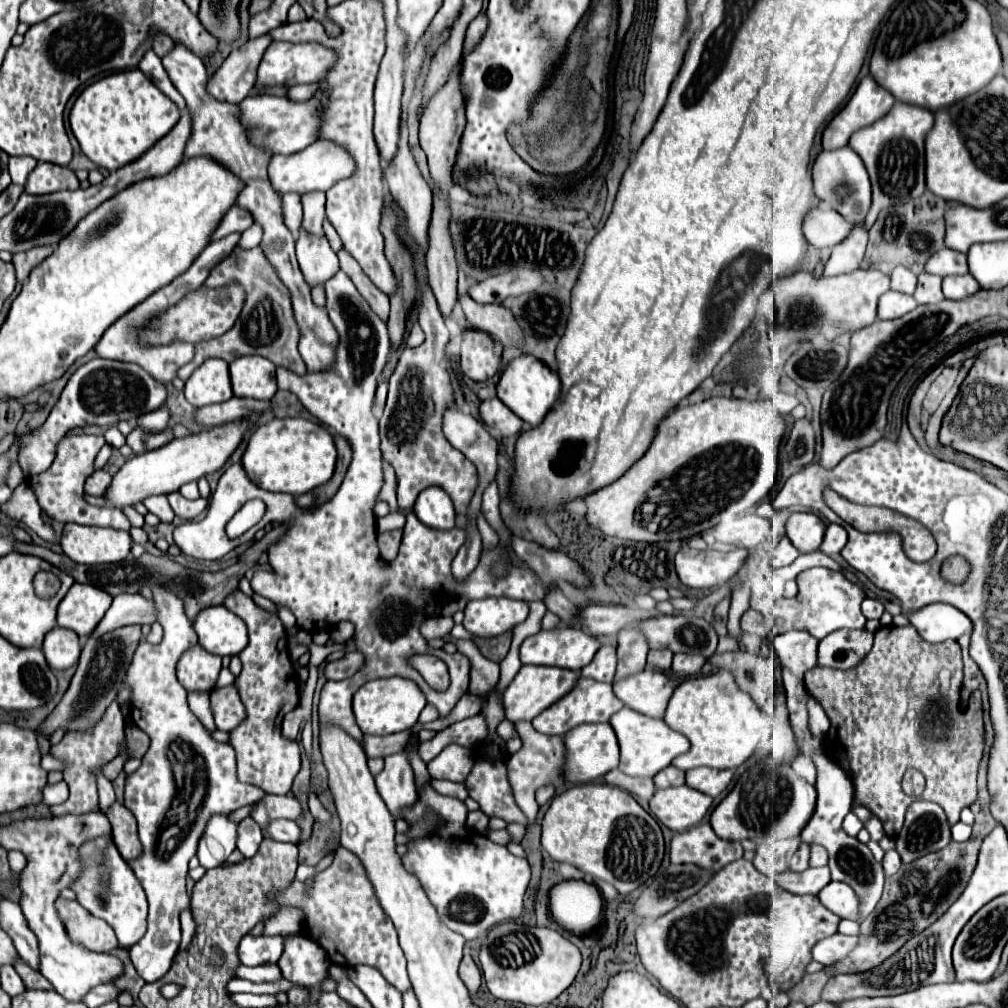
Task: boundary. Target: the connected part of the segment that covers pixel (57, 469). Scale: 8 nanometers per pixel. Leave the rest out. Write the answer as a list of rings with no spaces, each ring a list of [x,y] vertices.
[[[64,435],[56,445],[56,457],[52,465],[34,477],[28,477],[28,485],[36,493],[40,501],[40,509],[54,521],[62,523],[80,523],[80,525],[98,525],[98,527],[112,527],[112,529],[130,529],[130,521],[118,507],[92,507],[84,499],[84,481],[94,473],[94,459],[104,445],[104,437],[96,435]]]

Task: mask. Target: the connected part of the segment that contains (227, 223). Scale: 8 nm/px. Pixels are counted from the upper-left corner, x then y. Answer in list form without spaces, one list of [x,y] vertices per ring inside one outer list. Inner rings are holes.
[[[234,205],[234,207],[224,215],[224,219],[222,219],[222,223],[218,225],[218,229],[214,231],[212,239],[226,237],[228,233],[234,233],[234,231],[242,233],[242,231],[246,231],[252,223],[254,223],[252,217],[248,217],[248,213],[244,213],[244,209],[236,209],[236,205]]]

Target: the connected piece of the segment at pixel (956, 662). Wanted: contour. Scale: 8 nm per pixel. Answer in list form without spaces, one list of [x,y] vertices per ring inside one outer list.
[[[912,625],[906,627],[882,627],[874,635],[874,647],[864,661],[848,671],[814,667],[804,675],[804,685],[812,697],[822,705],[830,719],[830,729],[824,735],[822,749],[828,759],[836,761],[852,779],[854,805],[866,807],[874,813],[888,837],[896,837],[904,823],[904,813],[916,797],[902,791],[900,783],[906,769],[918,769],[926,777],[926,789],[920,799],[940,805],[954,825],[964,807],[976,801],[976,775],[978,763],[984,751],[984,723],[980,691],[974,691],[968,707],[960,707],[962,689],[962,653],[956,641],[944,641],[930,645],[922,641]]]

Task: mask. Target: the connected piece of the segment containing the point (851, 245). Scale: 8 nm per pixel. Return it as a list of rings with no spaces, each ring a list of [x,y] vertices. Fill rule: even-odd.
[[[858,221],[852,227],[852,233],[844,241],[840,241],[840,245],[836,245],[832,249],[832,257],[826,263],[824,275],[832,277],[832,275],[850,273],[850,271],[858,269],[860,261],[864,257],[866,243],[868,243],[868,229],[864,227],[864,221]]]

